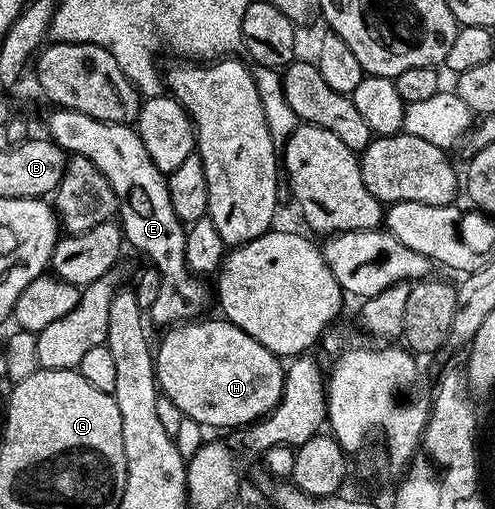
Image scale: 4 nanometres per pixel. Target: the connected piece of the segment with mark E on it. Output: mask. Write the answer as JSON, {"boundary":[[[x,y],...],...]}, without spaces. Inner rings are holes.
{"boundary":[[[52,109],[47,118],[47,130],[51,141],[67,151],[68,155],[89,160],[109,180],[117,199],[117,218],[121,223],[123,237],[128,247],[132,246],[139,254],[144,254],[150,265],[157,268],[161,276],[161,292],[157,292],[157,300],[153,300],[149,311],[149,318],[162,328],[170,328],[184,320],[195,320],[207,306],[207,286],[202,277],[191,273],[185,260],[185,240],[187,239],[187,226],[173,212],[173,200],[169,200],[169,188],[166,177],[153,164],[145,144],[141,140],[138,129],[131,124],[113,124],[105,120],[93,120],[93,116],[85,116],[85,112]]]}

